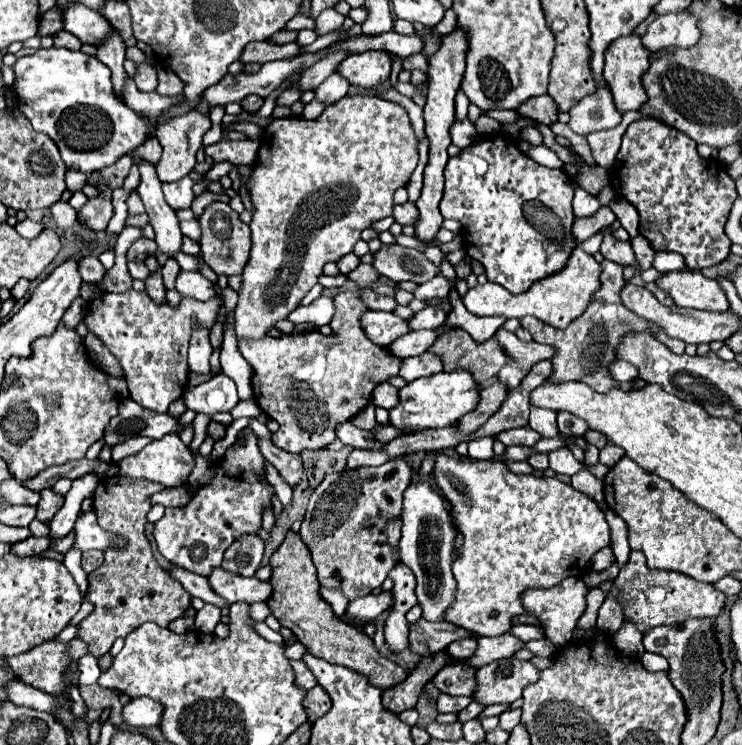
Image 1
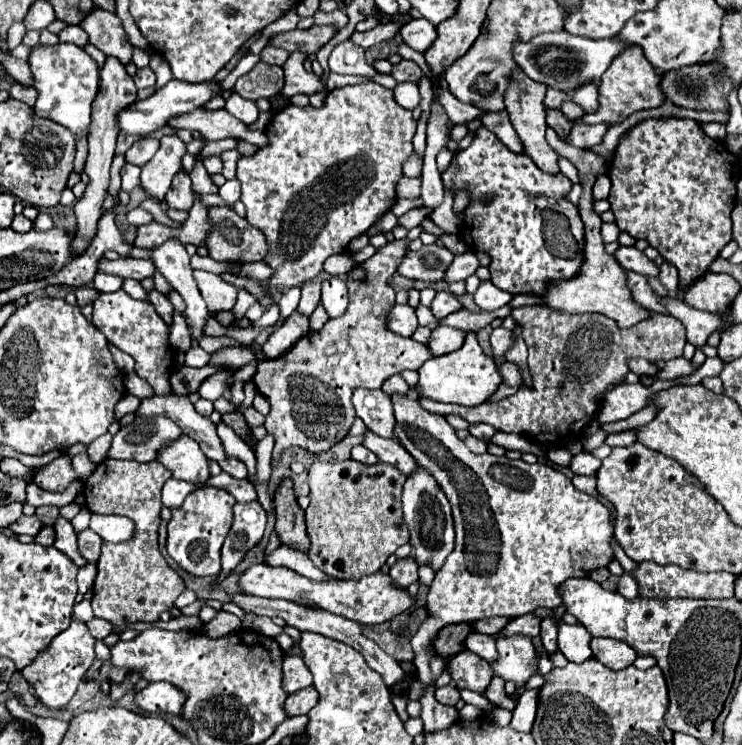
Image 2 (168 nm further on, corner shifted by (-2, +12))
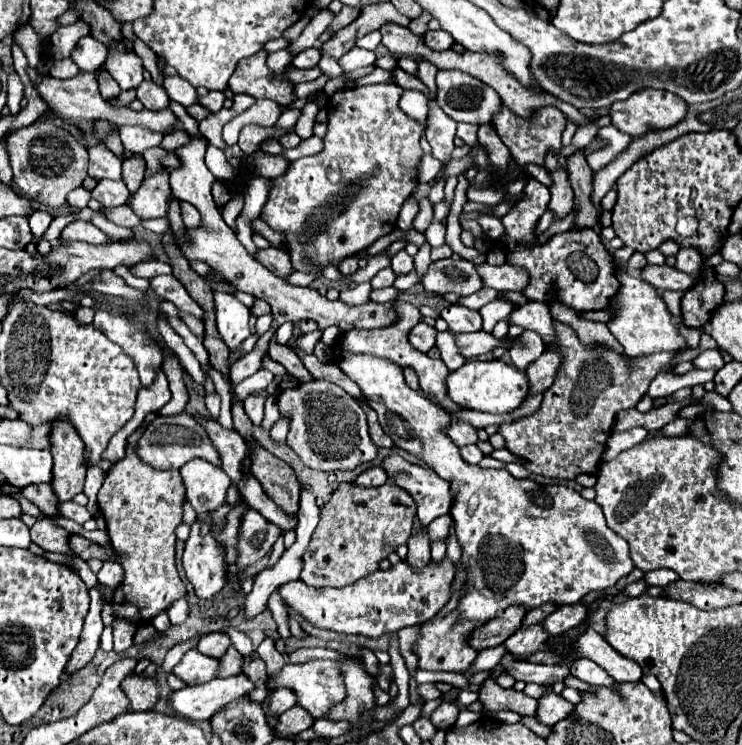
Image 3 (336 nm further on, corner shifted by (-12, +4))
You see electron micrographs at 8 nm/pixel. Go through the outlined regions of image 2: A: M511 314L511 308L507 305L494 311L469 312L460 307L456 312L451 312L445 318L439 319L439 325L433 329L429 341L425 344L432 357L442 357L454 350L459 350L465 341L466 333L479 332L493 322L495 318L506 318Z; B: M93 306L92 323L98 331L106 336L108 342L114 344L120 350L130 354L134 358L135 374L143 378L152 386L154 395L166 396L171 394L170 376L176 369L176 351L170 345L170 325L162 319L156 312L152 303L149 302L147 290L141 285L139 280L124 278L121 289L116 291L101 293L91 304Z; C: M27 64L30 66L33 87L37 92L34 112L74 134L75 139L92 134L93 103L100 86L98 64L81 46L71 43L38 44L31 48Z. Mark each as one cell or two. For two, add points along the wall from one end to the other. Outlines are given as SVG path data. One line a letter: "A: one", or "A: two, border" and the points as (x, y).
A: two, border (439, 325), (456, 327), (465, 333)
B: two, border (121, 289), (135, 298), (147, 300)
C: one

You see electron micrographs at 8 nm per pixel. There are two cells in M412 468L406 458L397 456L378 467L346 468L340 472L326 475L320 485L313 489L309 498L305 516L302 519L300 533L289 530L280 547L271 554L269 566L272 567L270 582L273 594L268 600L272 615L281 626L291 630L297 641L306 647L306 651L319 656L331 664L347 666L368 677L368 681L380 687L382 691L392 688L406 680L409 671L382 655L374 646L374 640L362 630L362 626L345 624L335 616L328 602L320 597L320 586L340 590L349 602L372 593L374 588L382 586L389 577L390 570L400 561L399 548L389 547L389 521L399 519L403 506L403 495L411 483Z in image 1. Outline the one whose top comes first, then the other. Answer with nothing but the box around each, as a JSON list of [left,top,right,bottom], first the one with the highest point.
[[299,456,412,602],[268,530,409,691]]

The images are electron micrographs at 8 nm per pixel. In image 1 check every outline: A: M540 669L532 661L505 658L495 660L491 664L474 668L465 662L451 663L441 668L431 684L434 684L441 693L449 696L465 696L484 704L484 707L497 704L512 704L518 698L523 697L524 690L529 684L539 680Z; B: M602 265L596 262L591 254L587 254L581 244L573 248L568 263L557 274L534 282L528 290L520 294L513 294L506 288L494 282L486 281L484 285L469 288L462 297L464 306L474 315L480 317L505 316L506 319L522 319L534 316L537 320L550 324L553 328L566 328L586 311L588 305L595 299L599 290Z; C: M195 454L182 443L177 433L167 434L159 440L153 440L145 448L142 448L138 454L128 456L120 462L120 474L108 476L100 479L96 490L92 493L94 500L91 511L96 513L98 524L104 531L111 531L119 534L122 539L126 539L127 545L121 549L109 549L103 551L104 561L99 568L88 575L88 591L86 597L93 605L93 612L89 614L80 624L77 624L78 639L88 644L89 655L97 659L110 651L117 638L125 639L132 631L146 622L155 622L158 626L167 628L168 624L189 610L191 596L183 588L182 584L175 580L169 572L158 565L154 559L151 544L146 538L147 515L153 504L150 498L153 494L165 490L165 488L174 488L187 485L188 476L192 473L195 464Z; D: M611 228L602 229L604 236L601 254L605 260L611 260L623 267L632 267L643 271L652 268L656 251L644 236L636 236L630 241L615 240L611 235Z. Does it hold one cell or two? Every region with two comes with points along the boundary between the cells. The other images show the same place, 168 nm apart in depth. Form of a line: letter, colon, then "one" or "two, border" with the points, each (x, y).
A: two, border (477, 669), (475, 672), (476, 688), (472, 694), (473, 698)
B: one
C: two, border (120, 472), (122, 475), (129, 477), (156, 481), (165, 487)
D: two, border (630, 241), (634, 255), (639, 269)

